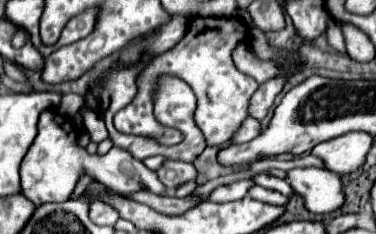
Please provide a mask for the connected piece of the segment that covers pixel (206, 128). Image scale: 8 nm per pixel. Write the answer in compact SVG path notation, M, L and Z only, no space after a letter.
M221 18L221 28L207 26L203 20L189 20L187 24L187 34L185 38L167 50L165 54L153 58L143 72L137 78L137 96L133 98L133 104L129 104L125 110L115 114L115 128L123 134L133 134L133 136L147 136L153 138L155 142L163 146L173 146L181 142L181 134L177 130L169 130L163 124L155 120L153 114L149 114L153 106L153 90L159 74L175 74L181 80L185 80L197 96L197 110L195 110L195 124L203 132L207 146L219 146L231 140L233 132L239 128L239 124L247 118L247 106L259 84L239 72L233 66L231 54L239 44L247 42L247 28L245 22L239 18Z

